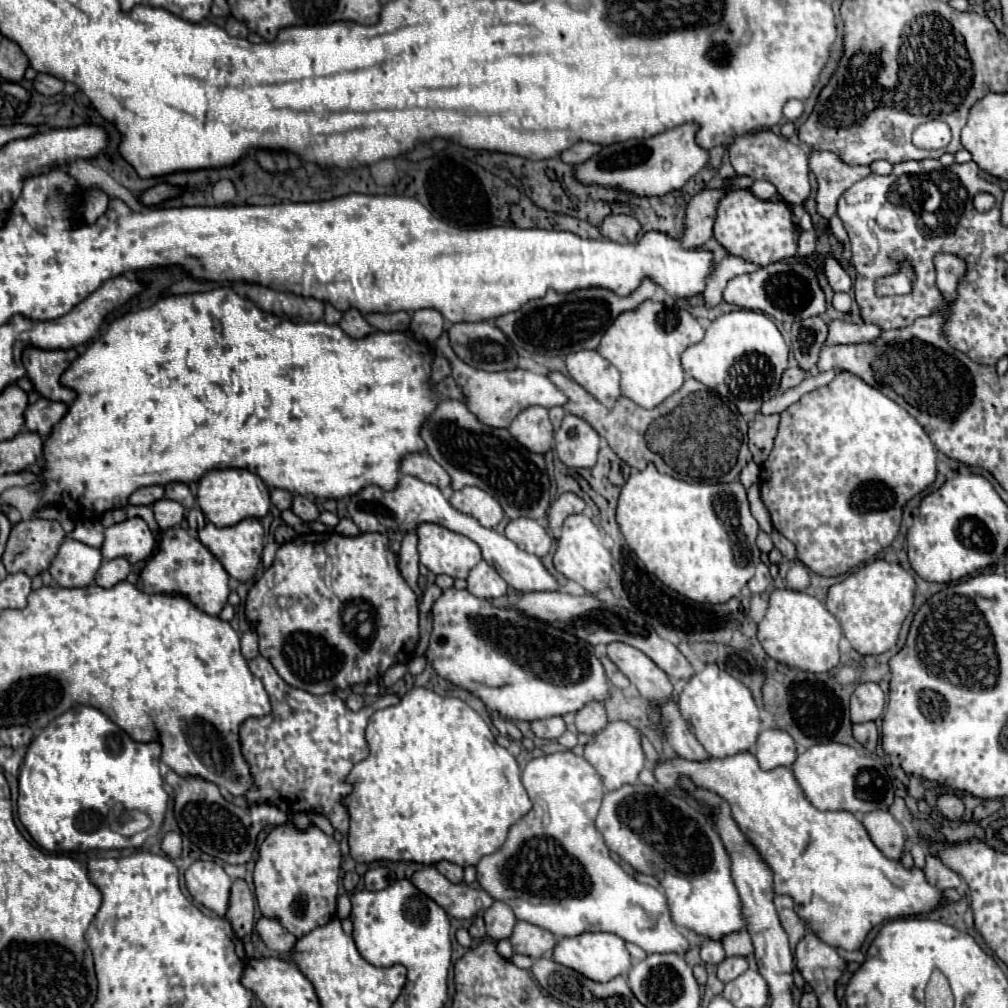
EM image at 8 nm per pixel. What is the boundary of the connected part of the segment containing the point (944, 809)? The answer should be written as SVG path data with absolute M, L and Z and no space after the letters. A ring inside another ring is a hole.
M956 794L940 795L937 800L937 808L948 819L960 819L965 811L961 798Z

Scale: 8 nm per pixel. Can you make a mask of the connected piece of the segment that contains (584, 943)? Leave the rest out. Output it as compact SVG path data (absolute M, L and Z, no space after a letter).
M582 933L582 935L576 935L576 937L562 937L556 947L554 947L554 961L556 963L562 963L570 969L576 969L578 973L586 975L588 979L592 981L598 981L598 983L606 983L610 981L612 977L618 977L618 975L624 975L630 967L630 953L626 951L624 947L624 941L614 935L614 933Z

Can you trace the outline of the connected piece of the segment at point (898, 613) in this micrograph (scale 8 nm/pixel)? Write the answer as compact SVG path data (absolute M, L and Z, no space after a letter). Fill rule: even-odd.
M876 559L832 585L826 595L828 611L840 621L846 639L860 655L880 655L896 645L902 621L914 603L914 577L898 563Z

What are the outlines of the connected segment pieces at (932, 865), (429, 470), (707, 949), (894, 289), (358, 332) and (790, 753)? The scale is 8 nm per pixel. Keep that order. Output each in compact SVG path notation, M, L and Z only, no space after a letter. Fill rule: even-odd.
M930 853L926 855L926 869L924 869L924 873L926 873L928 883L934 885L934 887L938 887L940 891L950 889L950 887L956 889L962 883L962 879L960 879L958 873L954 873L952 869L948 869L938 857L934 857Z
M412 453L404 457L400 471L406 475L414 475L430 485L436 485L440 491L448 491L450 487L450 475L426 453Z
M704 939L702 945L700 945L700 959L704 963L720 963L724 961L724 949L722 949L722 943L720 941L714 941L714 939Z
M902 265L898 273L892 277L884 277L884 281L876 283L876 291L880 295L904 295L912 287L912 269L908 265Z
M348 309L344 311L342 319L340 319L340 327L350 335L350 337L366 337L368 333L372 333L372 327L366 323L366 319L362 317L362 313L358 309Z
M766 729L758 735L758 741L756 741L756 759L760 763L762 769L774 769L774 767L790 767L792 761L796 759L796 747L794 747L794 739L782 731L782 729Z

